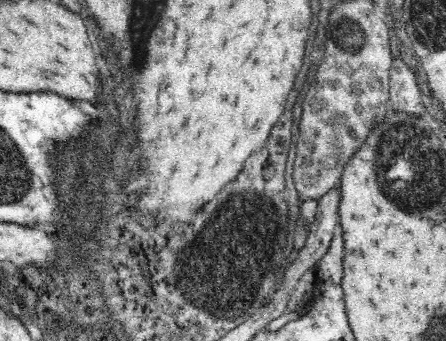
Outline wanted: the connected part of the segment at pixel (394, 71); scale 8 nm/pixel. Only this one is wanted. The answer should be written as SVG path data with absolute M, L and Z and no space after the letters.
M392 55L389 77L389 103L412 115L426 111L426 98L416 84L413 70L399 55Z

